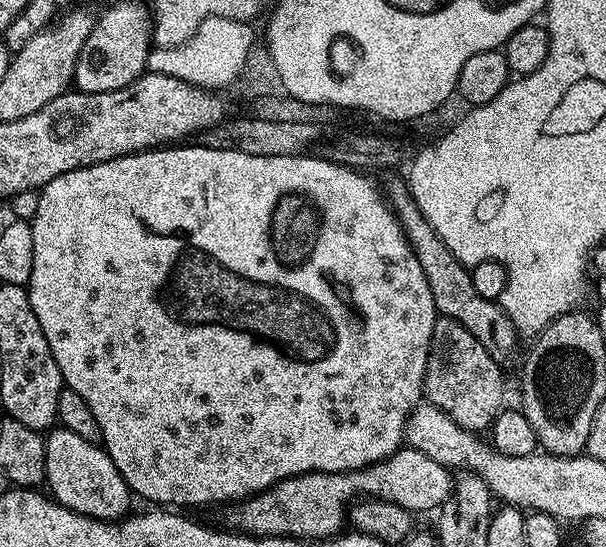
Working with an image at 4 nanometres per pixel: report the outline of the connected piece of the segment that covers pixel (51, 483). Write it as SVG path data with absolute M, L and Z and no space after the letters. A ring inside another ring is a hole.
M60 426L45 436L45 484L57 503L96 520L116 522L130 511L131 493L127 482L104 447L87 442L87 438L79 438L79 434L71 434L71 430Z

